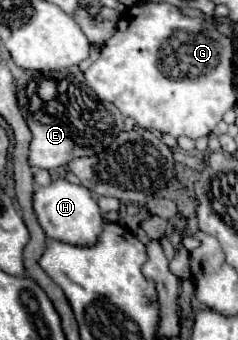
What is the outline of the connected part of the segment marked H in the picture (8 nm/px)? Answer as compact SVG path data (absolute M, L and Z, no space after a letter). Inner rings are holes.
M56 179L46 187L36 187L34 191L34 211L36 217L44 229L44 233L50 239L80 245L80 247L92 247L98 243L102 235L102 211L98 203L92 199L90 191L82 185L74 185L66 179Z

